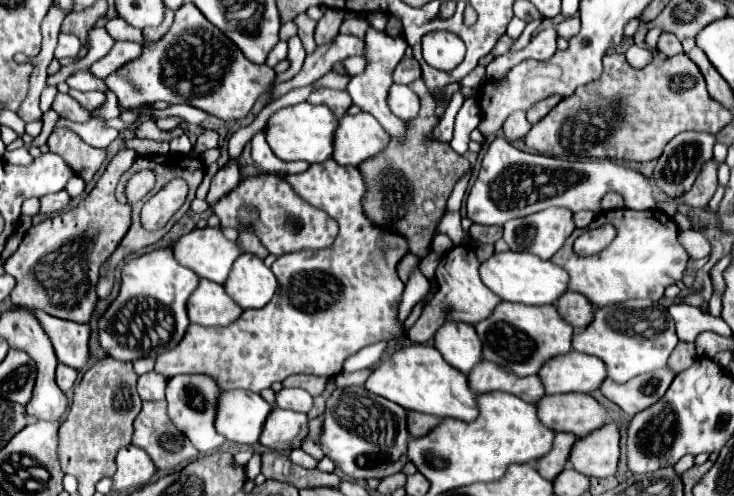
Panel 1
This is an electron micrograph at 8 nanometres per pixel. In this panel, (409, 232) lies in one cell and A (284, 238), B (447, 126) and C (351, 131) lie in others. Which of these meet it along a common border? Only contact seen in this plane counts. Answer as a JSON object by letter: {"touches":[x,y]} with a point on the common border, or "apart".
{"A":"apart","B":{"touches":[436,139]},"C":{"touches":[377,154]}}

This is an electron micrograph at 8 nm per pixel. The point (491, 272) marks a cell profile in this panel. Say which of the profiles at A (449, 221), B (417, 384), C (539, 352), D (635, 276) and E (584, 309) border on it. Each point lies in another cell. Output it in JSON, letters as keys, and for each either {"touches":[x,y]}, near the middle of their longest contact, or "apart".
{"A":"apart","B":"apart","C":{"touches":[526,303]},"D":{"touches":[565,271]},"E":{"touches":[561,296]}}

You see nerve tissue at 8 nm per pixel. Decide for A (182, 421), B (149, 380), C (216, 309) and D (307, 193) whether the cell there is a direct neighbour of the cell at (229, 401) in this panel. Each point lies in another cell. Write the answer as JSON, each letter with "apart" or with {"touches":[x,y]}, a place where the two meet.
{"A":{"touches":[215,420]},"B":"apart","C":"apart","D":{"touches":[241,389]}}

